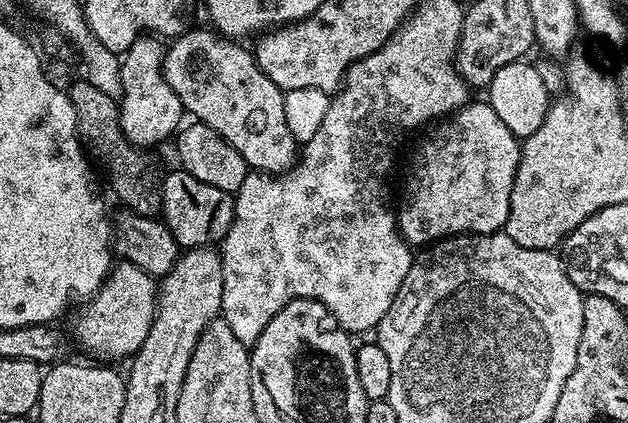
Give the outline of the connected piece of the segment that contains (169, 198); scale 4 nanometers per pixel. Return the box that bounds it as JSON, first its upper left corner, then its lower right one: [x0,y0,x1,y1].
[160,170,233,249]

